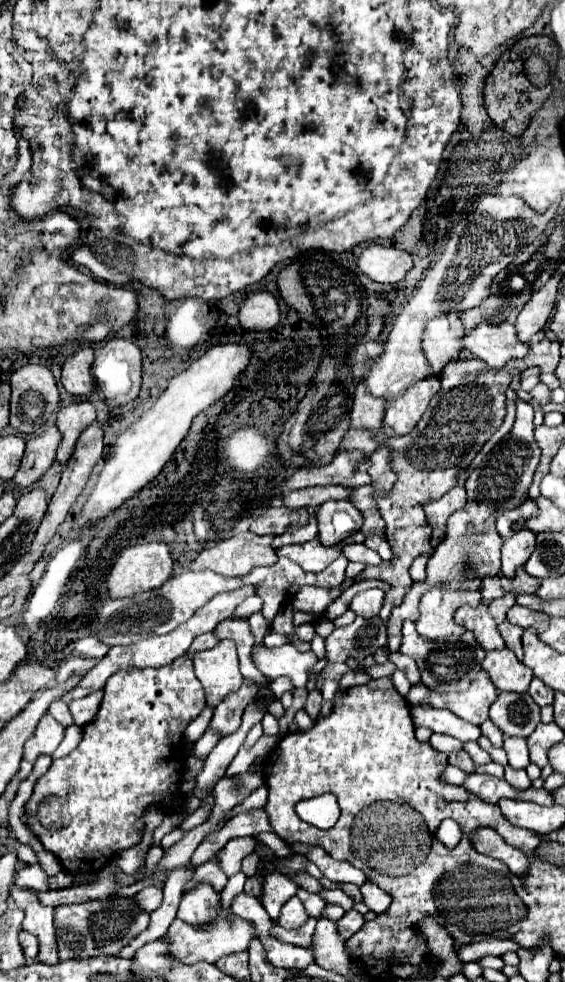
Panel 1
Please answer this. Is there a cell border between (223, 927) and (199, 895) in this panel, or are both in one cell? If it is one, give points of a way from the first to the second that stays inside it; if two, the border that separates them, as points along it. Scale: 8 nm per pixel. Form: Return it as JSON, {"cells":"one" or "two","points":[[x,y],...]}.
{"cells":"two","points":[[177,917],[180,920],[187,922],[188,924],[203,925],[204,922],[211,921],[211,919],[215,917],[215,907],[219,904],[220,901]]}

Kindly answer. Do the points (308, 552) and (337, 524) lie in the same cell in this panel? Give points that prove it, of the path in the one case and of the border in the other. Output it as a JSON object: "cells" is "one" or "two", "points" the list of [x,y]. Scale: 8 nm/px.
{"cells":"two","points":[[317,537],[325,545],[335,546],[336,544],[343,542],[346,538],[349,538],[354,532],[360,531]]}

